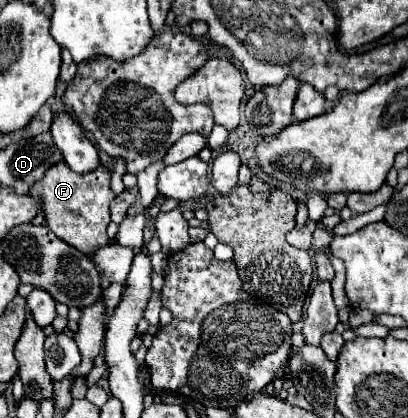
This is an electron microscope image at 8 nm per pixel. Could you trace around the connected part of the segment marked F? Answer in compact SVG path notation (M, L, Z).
M60 162L48 170L46 178L32 186L32 196L42 202L46 226L82 254L92 256L98 248L110 242L106 234L110 224L108 208L116 194L110 188L110 170L106 166L100 166L100 170L88 174L76 174L66 162Z

